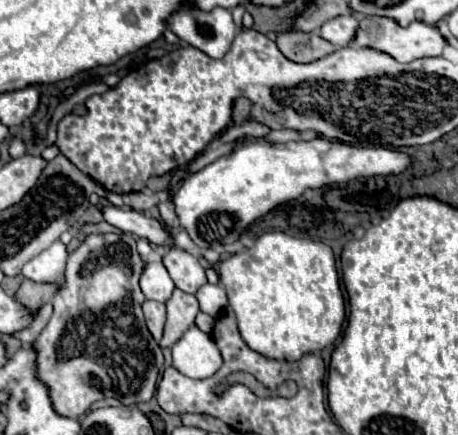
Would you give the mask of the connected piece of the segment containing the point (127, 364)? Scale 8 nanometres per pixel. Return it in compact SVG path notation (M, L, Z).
M130 233L88 235L68 257L64 283L54 295L52 317L32 343L32 349L36 351L36 377L48 387L52 407L58 415L76 419L84 415L94 401L104 397L116 397L124 405L138 405L150 401L154 395L164 357L160 345L146 329L142 315L144 293L140 289L140 275L144 267L146 261L140 257Z

